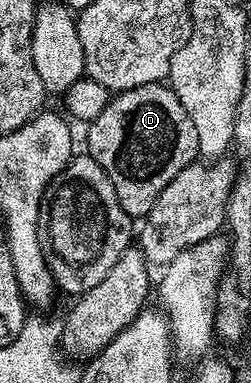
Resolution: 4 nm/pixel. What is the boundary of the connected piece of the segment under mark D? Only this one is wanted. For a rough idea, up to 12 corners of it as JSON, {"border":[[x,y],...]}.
{"border":[[164,82],[116,92],[87,154],[143,217],[199,159]]}

